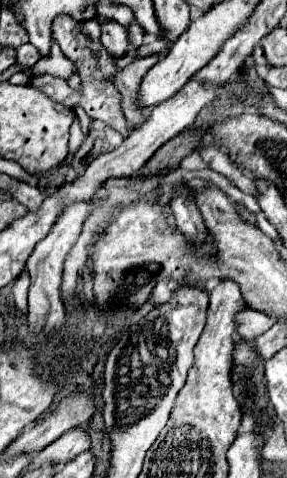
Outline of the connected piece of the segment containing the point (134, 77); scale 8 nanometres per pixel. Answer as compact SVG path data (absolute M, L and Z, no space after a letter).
M150 54L144 58L136 58L126 68L118 70L112 76L112 84L122 96L122 112L132 122L132 126L138 126L138 122L146 120L146 110L134 110L134 94L138 94L138 82L142 82L142 76L158 62L160 54Z

